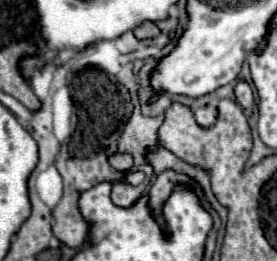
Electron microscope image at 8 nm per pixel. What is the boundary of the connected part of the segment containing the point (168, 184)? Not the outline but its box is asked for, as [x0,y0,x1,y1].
[149,169,187,223]

